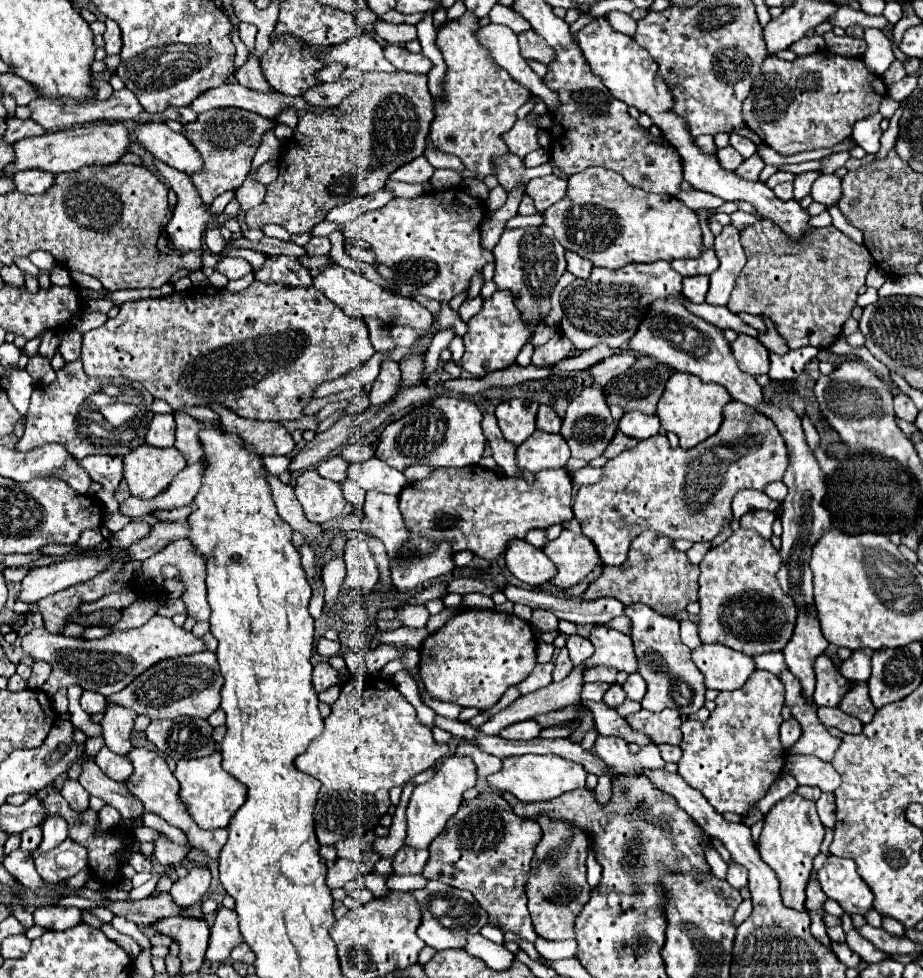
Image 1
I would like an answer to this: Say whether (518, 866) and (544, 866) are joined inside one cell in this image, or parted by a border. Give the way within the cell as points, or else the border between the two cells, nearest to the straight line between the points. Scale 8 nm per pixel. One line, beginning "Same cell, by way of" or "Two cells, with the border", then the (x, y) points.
Two cells, with the border (537, 819), (542, 830), (542, 838), (535, 848), (526, 885), (528, 909), (532, 921)

